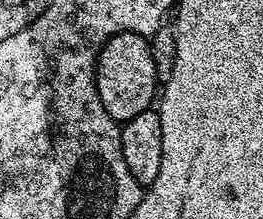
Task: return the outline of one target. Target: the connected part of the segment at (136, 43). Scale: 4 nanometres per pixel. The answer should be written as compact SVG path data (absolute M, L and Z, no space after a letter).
M129 31L107 39L96 58L96 88L106 113L110 113L110 117L121 125L138 117L138 113L149 110L158 95L151 42L145 36Z

